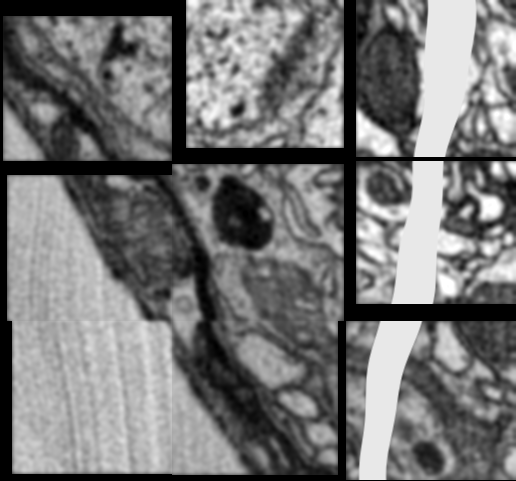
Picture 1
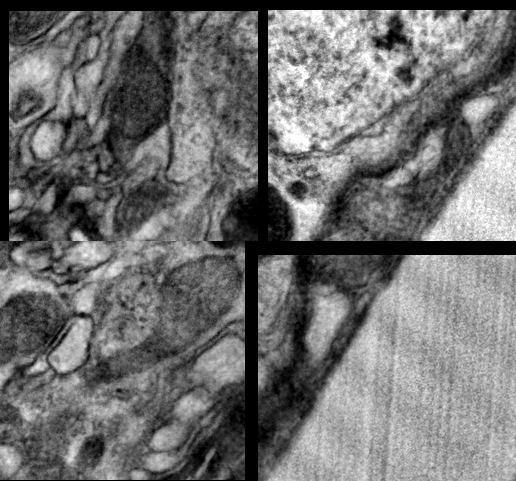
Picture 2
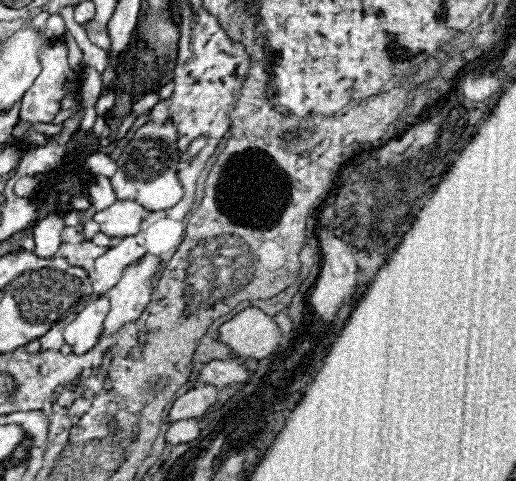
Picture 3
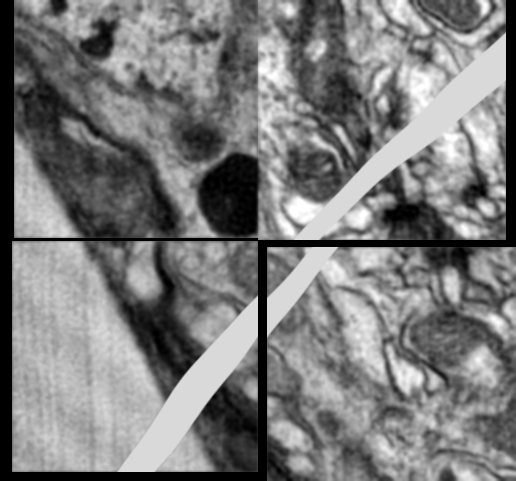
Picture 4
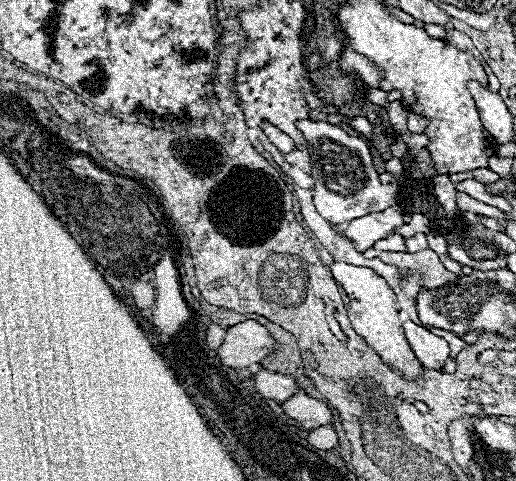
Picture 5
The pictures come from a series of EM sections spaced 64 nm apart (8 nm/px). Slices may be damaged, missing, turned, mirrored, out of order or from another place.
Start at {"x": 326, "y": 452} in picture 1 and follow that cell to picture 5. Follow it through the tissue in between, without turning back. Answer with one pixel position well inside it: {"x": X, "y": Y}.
{"x": 324, "y": 438}

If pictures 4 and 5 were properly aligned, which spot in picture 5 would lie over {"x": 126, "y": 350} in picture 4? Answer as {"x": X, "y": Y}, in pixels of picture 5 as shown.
{"x": 165, "y": 385}

